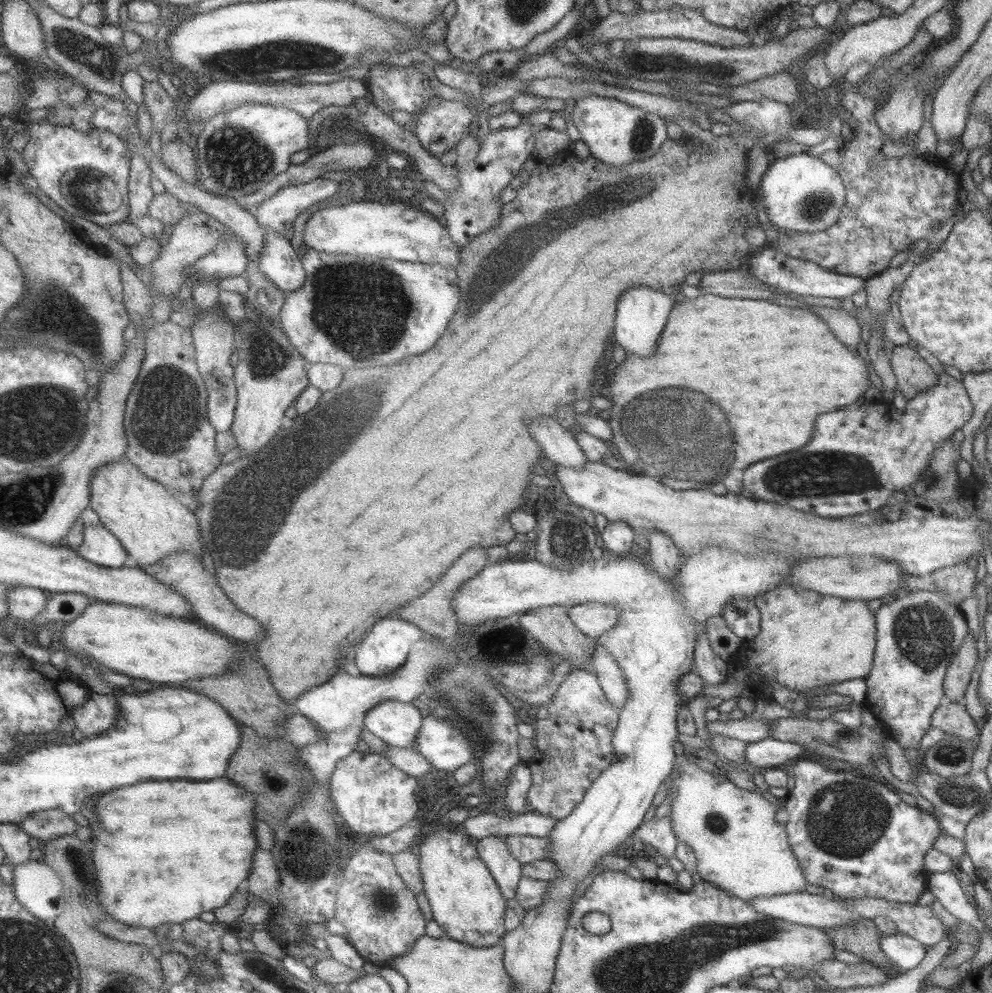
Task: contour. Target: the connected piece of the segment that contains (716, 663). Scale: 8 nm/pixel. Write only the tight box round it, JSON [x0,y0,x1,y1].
[693,634,728,686]

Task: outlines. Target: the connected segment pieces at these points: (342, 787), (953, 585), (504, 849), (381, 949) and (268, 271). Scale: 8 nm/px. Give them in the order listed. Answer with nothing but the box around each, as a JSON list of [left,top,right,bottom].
[[331,752,419,840],[932,561,976,606],[476,835,522,899],[336,845,428,966],[257,231,307,294]]

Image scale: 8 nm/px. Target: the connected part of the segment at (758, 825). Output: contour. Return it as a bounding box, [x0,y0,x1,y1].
[666,751,806,900]

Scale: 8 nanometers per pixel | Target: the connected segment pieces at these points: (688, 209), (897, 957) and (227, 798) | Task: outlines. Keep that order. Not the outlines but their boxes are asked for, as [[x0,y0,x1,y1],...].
[[195,134,759,705],[878,931,927,972],[90,776,257,930]]

